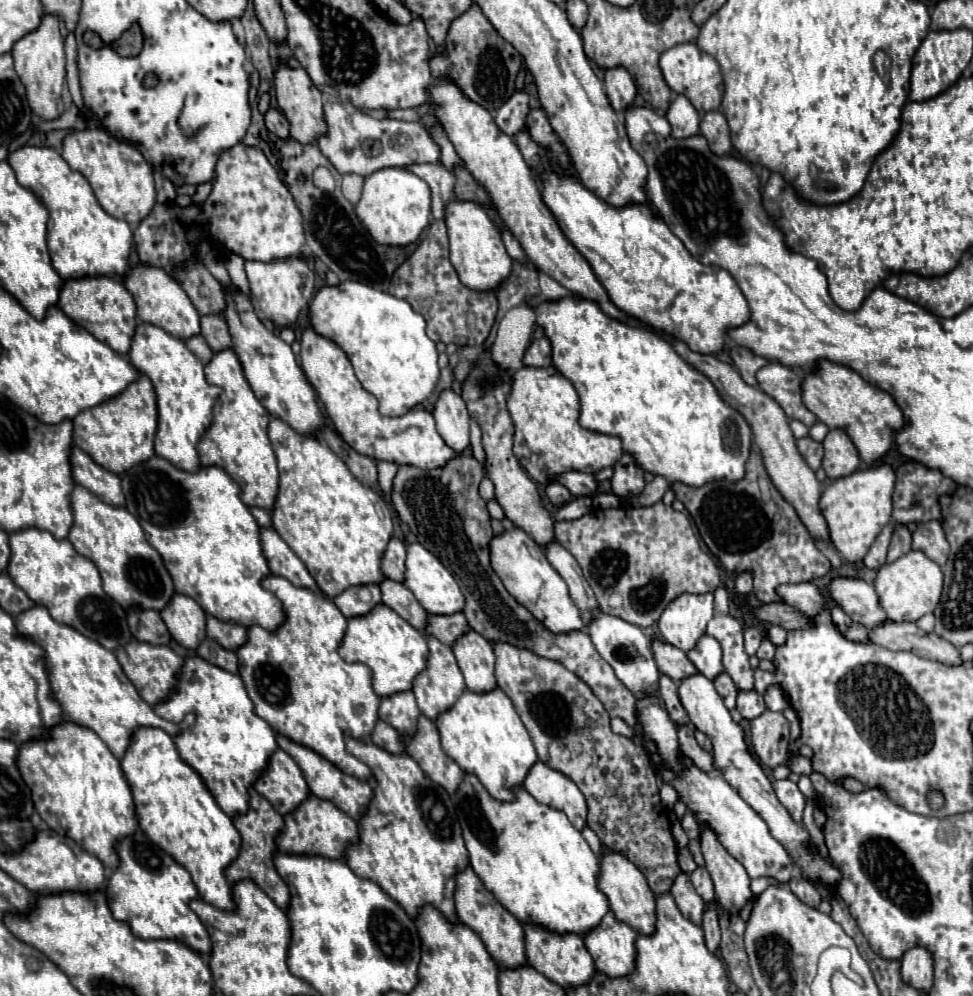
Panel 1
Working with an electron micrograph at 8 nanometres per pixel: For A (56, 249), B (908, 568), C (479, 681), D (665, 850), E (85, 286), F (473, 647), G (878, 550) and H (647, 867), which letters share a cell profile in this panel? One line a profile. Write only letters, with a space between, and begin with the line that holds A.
A
B
C F
D H
E
G

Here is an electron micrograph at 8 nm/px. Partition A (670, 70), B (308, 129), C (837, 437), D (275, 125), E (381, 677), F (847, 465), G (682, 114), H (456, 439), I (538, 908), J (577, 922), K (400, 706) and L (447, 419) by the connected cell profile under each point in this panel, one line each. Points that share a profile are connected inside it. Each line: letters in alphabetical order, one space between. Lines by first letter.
A
B
C F
D
E
G
H L
I J
K

